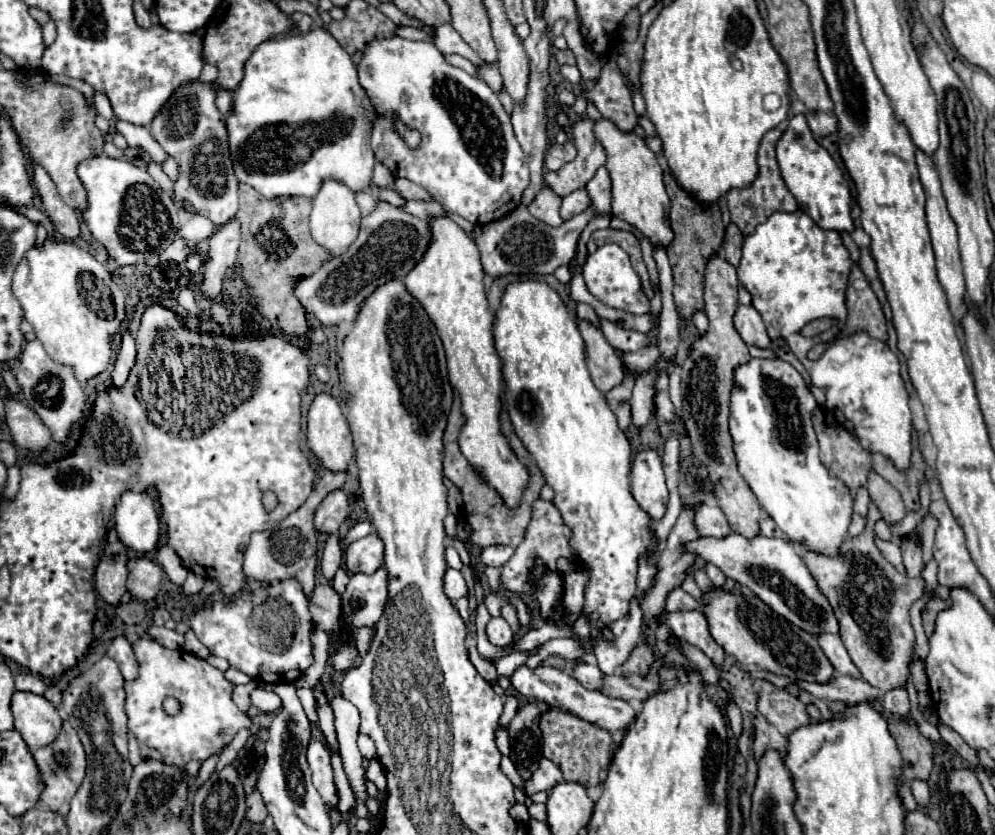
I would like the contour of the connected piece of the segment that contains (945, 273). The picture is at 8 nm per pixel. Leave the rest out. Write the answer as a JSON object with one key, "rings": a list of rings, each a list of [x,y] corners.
{"rings":[[[917,150],[915,158],[917,158],[917,168],[919,168],[919,178],[921,178],[925,196],[927,196],[925,212],[927,212],[927,224],[929,224],[929,232],[931,232],[931,240],[933,240],[933,252],[935,252],[935,260],[937,260],[937,276],[939,276],[939,282],[941,282],[945,294],[947,294],[953,318],[959,324],[961,316],[967,310],[967,304],[965,304],[965,280],[963,280],[963,270],[961,270],[961,256],[959,256],[959,246],[957,246],[957,226],[955,226],[947,206],[945,206],[945,196],[941,192],[941,180],[939,180],[939,174],[935,170],[933,158],[927,156],[923,150]]]}

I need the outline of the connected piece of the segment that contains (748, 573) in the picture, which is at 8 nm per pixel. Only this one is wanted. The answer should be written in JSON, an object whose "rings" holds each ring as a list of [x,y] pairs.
{"rings":[[[731,532],[725,538],[699,536],[691,542],[685,542],[683,550],[715,564],[725,576],[733,578],[735,582],[749,588],[755,596],[759,596],[773,612],[811,632],[813,636],[817,636],[819,632],[839,632],[831,606],[827,604],[827,600],[823,600],[823,594],[819,592],[813,576],[807,572],[801,560],[801,554],[787,540],[765,536],[745,538],[743,534]]]}

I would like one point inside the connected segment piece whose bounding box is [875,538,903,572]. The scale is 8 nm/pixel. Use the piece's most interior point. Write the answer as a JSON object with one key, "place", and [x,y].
{"place":[890,549]}

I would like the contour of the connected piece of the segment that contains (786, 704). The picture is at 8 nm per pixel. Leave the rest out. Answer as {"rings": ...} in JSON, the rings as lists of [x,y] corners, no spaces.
{"rings":[[[753,680],[753,692],[757,696],[759,712],[783,734],[789,736],[799,724],[809,724],[809,716],[805,712],[805,704],[799,702],[787,690],[767,682],[767,680]]]}

